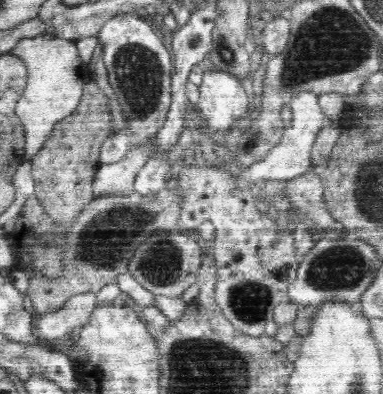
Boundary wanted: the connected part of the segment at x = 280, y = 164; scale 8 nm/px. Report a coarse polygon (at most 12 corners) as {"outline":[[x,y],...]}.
{"outline":[[293,96],[291,126],[263,160],[236,178],[288,181],[311,171],[311,149],[327,121],[319,97]]}

